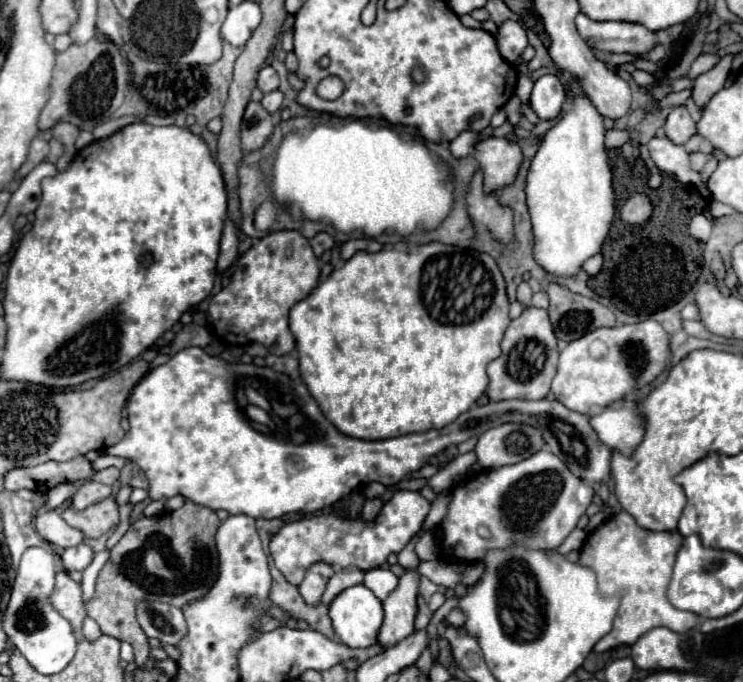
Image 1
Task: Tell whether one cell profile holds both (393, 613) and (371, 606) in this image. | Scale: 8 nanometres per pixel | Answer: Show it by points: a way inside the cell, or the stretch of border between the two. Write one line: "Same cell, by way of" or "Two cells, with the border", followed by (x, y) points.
Two cells, with the border (377, 643), (378, 632), (382, 627), (382, 622), (384, 619), (382, 601)

